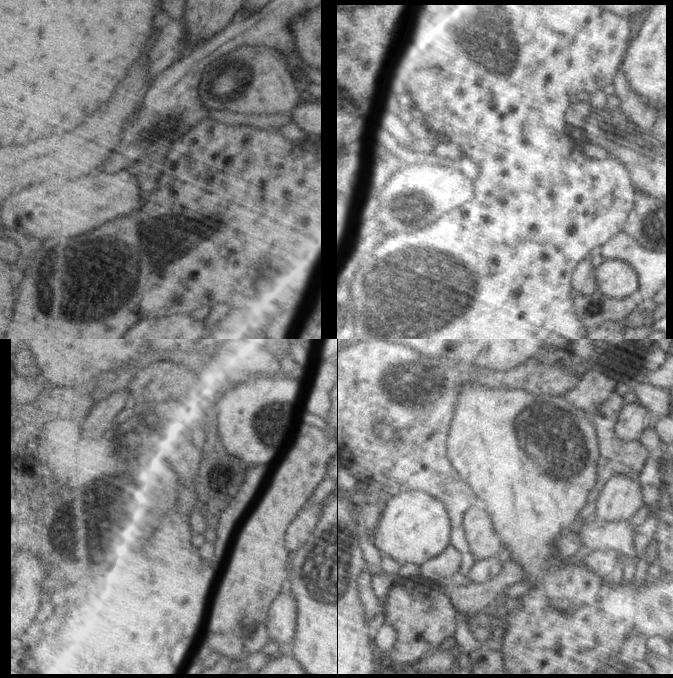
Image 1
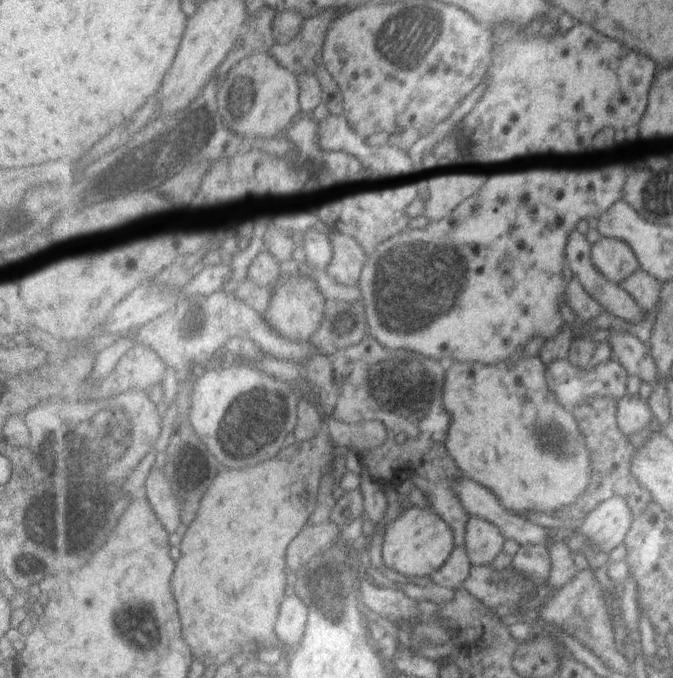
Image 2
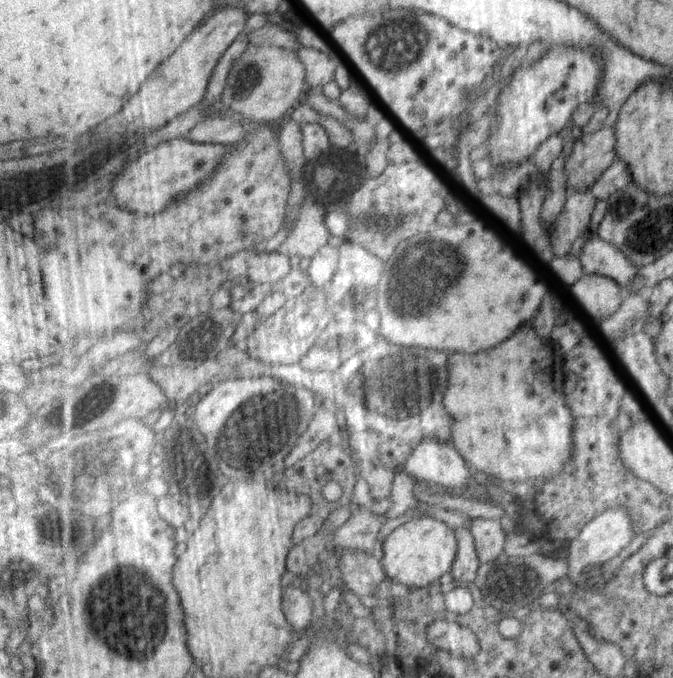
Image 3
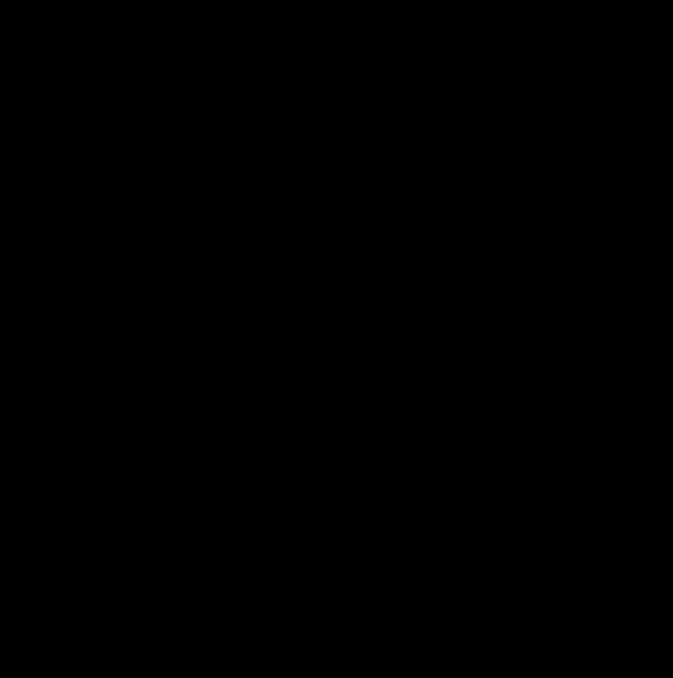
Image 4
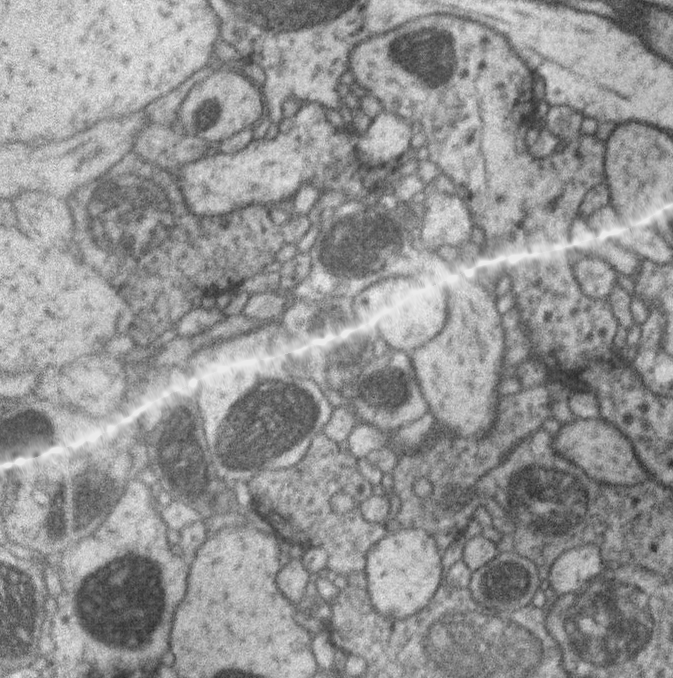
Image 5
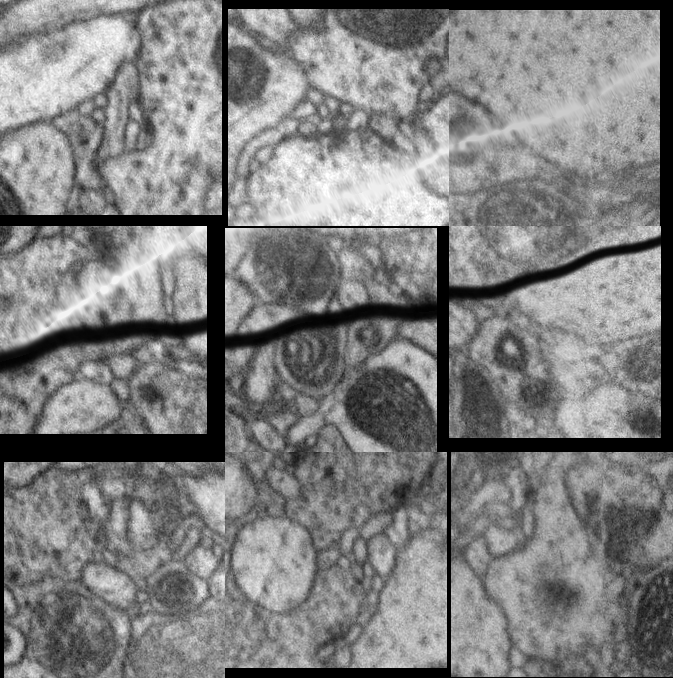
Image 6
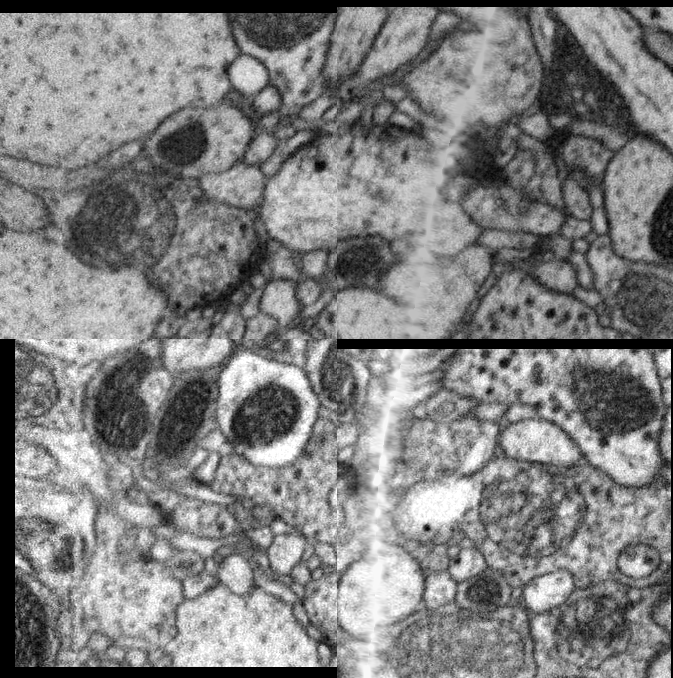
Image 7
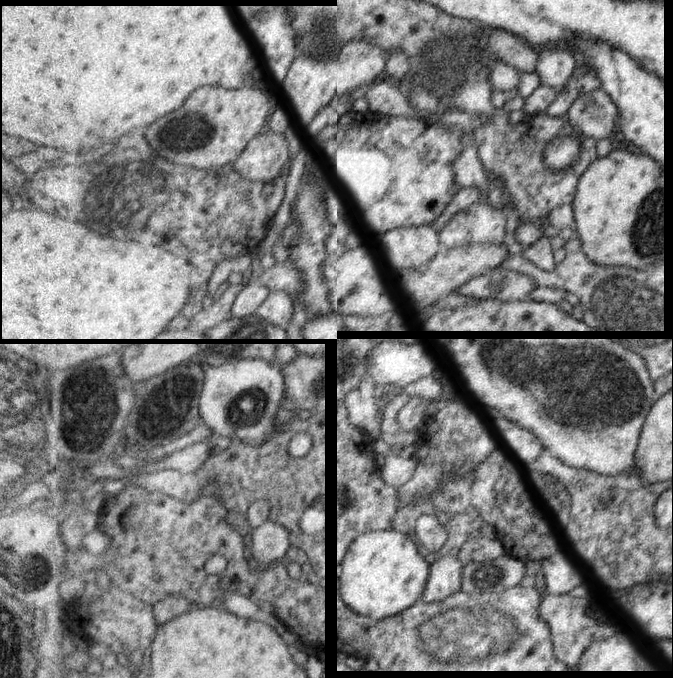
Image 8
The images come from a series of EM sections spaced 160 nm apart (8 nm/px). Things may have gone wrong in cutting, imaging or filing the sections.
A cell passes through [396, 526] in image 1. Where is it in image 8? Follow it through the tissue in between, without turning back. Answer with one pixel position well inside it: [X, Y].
[383, 577]

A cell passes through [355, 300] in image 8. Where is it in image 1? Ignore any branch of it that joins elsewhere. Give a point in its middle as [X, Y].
[483, 296]

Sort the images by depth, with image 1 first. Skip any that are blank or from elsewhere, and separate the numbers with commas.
1, 2, 3, 5, 6, 7, 8

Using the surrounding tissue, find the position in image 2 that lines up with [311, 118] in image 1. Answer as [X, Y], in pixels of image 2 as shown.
[312, 123]

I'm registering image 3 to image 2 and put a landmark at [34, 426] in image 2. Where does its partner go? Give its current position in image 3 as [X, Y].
[42, 441]

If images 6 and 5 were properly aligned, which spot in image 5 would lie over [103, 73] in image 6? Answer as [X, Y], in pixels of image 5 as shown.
[568, 81]

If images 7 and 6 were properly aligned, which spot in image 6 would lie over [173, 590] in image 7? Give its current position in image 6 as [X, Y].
[506, 591]

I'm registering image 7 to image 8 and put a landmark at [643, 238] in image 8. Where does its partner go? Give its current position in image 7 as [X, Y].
[662, 240]

